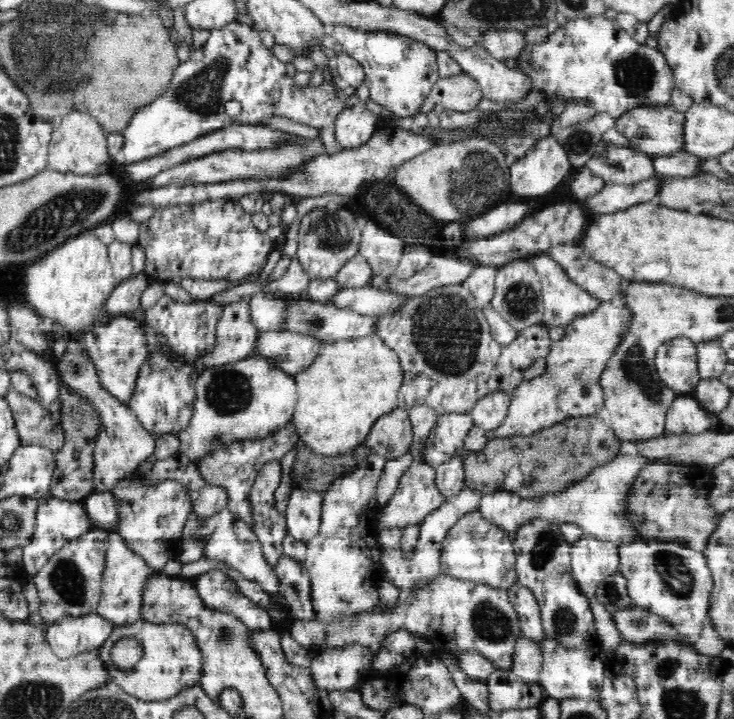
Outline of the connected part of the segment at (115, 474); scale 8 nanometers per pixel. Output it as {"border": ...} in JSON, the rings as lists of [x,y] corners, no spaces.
{"border":[[[68,341],[68,348],[63,356],[55,360],[60,379],[78,396],[83,398],[96,414],[99,414],[98,436],[94,446],[93,482],[95,492],[106,493],[115,488],[115,484],[132,475],[146,458],[150,458],[155,448],[154,437],[146,430],[129,407],[122,405],[118,398],[102,387],[94,362],[90,361],[84,344]]]}

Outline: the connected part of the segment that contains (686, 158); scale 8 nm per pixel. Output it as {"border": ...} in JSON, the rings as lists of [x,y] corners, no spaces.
{"border":[[[685,150],[680,153],[672,153],[666,157],[651,157],[655,172],[665,177],[682,177],[688,178],[696,176],[701,172],[698,171],[698,164],[703,161],[693,154],[688,154]]]}

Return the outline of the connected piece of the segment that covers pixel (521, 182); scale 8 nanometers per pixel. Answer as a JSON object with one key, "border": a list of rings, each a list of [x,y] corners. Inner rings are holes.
{"border":[[[552,134],[540,139],[532,151],[512,165],[511,192],[518,196],[542,196],[562,184],[572,170],[566,151]]]}

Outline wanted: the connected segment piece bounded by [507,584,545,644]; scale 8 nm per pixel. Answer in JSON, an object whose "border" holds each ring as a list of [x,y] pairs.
{"border":[[[516,584],[507,589],[508,599],[518,613],[521,633],[525,634],[536,644],[542,642],[545,633],[543,630],[540,607],[534,593],[525,586]]]}

